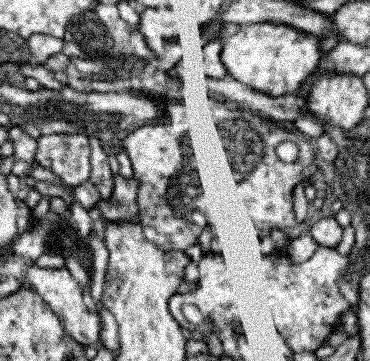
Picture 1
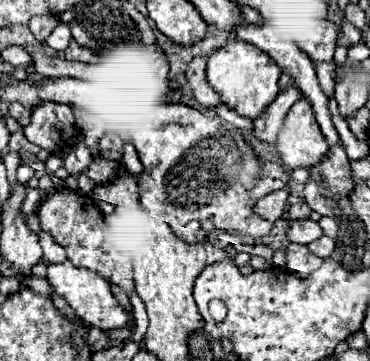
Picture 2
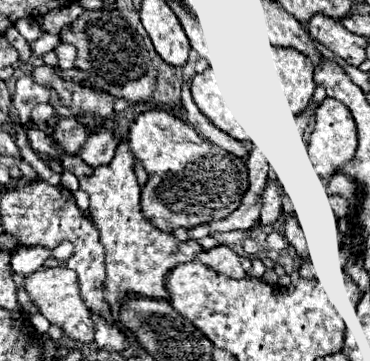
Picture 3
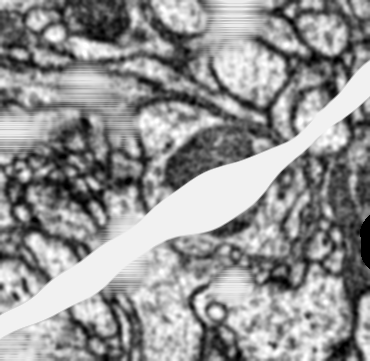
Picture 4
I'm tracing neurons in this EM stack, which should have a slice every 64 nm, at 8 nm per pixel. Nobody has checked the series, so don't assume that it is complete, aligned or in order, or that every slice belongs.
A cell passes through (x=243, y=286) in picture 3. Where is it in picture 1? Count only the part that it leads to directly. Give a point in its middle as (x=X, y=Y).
(x=302, y=300)

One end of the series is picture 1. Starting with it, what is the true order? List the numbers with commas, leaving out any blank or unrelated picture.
1, 4, 2, 3

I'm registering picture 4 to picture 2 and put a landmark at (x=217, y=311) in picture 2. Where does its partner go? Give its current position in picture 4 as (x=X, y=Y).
(x=216, y=314)

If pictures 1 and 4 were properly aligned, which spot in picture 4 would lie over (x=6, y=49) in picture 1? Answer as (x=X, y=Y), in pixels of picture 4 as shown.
(x=0, y=24)

